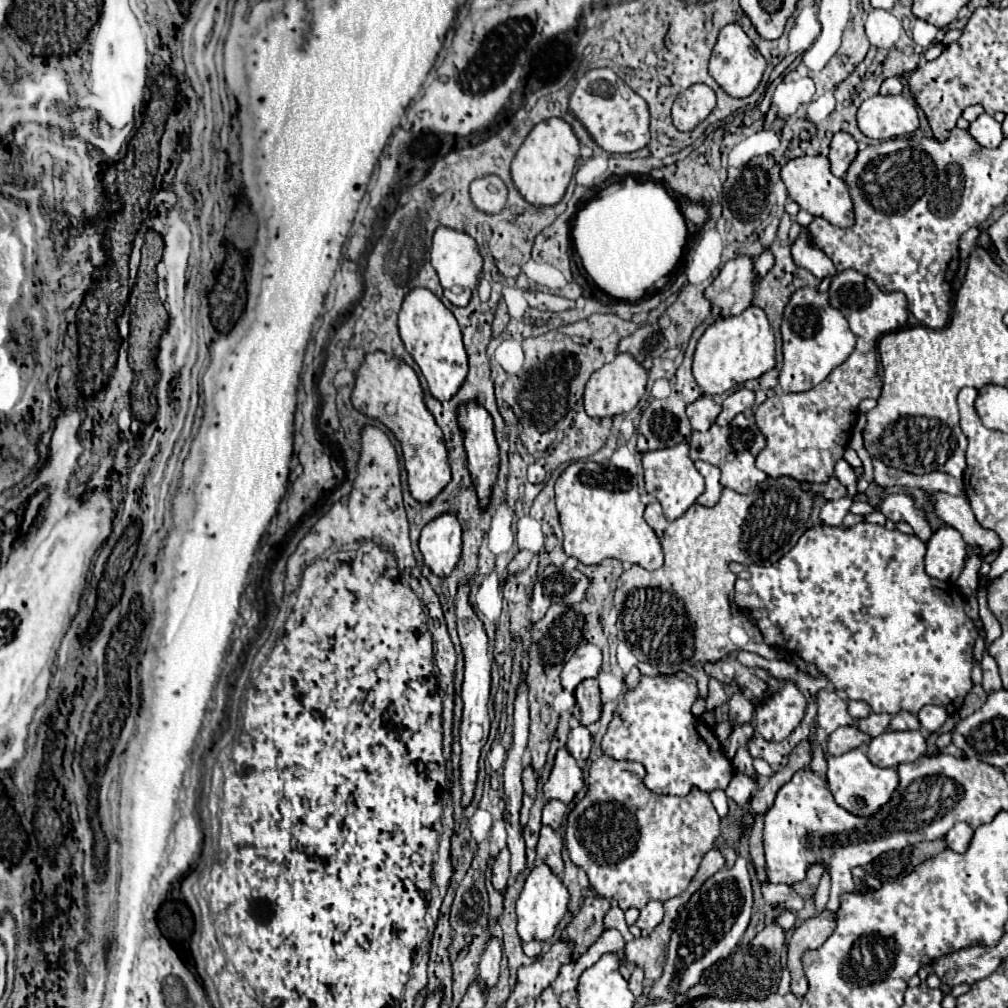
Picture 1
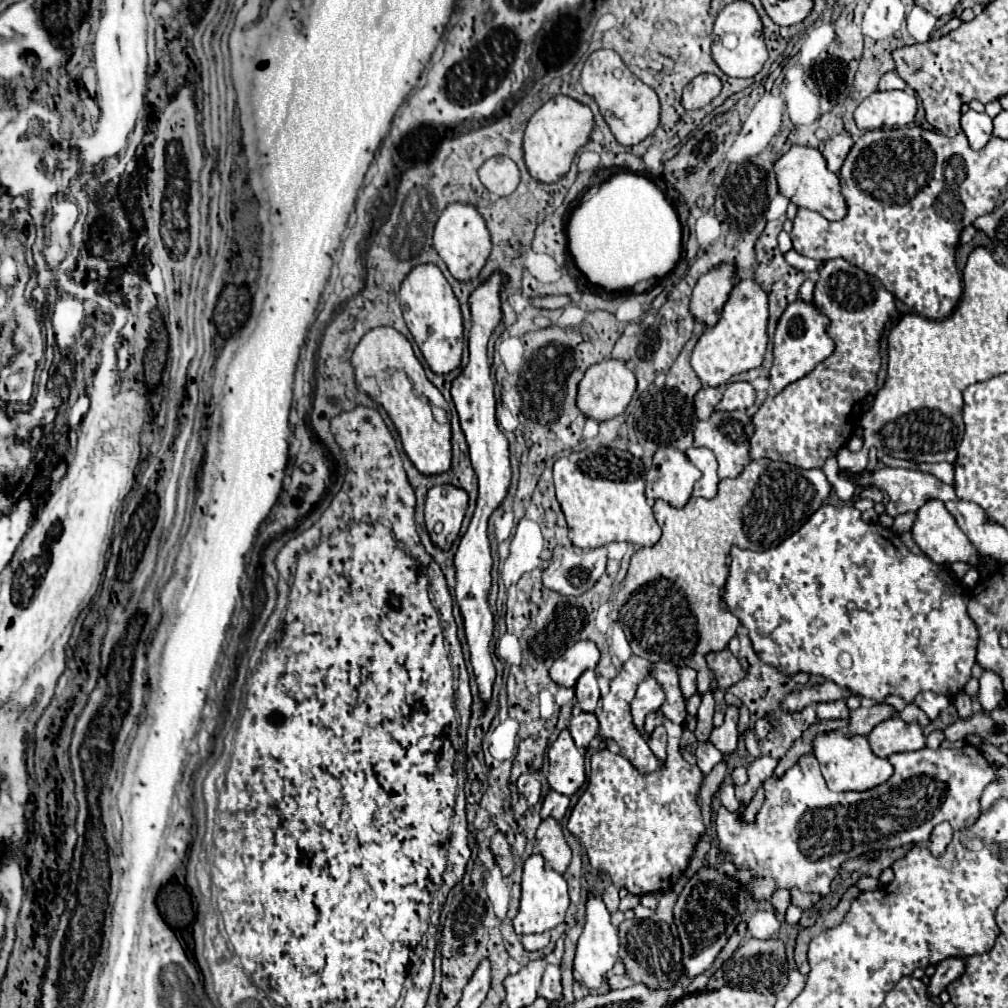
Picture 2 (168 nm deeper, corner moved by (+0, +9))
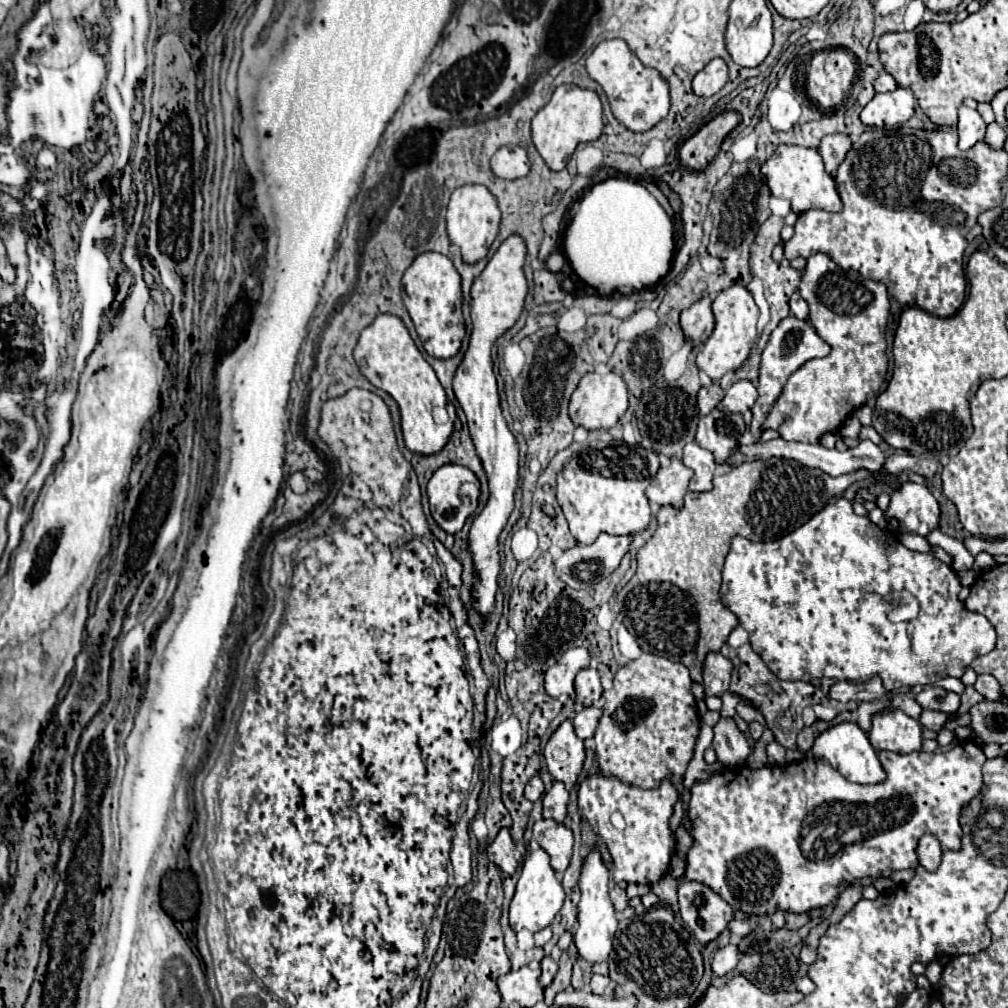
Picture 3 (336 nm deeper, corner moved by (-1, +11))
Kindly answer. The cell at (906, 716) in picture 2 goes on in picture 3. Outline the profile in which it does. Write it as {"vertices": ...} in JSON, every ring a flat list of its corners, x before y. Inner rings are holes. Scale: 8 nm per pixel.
{"vertices":[[924,709,922,711,922,717,920,717,920,723,932,731,940,731,946,721,948,721,948,713,942,713,942,711,930,711,930,709]]}

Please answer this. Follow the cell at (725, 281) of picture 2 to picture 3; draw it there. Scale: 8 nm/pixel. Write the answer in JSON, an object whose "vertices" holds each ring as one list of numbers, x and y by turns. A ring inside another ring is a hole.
{"vertices":[[704,297,698,303,694,303,690,309,682,311,680,325,684,331,684,337,694,343,694,347,700,347,714,329,714,315,710,307,710,299]]}

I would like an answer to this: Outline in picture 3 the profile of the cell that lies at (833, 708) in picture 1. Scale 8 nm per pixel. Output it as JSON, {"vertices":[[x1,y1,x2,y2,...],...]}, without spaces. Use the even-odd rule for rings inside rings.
{"vertices":[[822,703,812,705,812,709,816,713,816,719,824,719,824,721,832,721,836,717,836,713,838,713,832,705,822,705]]}

